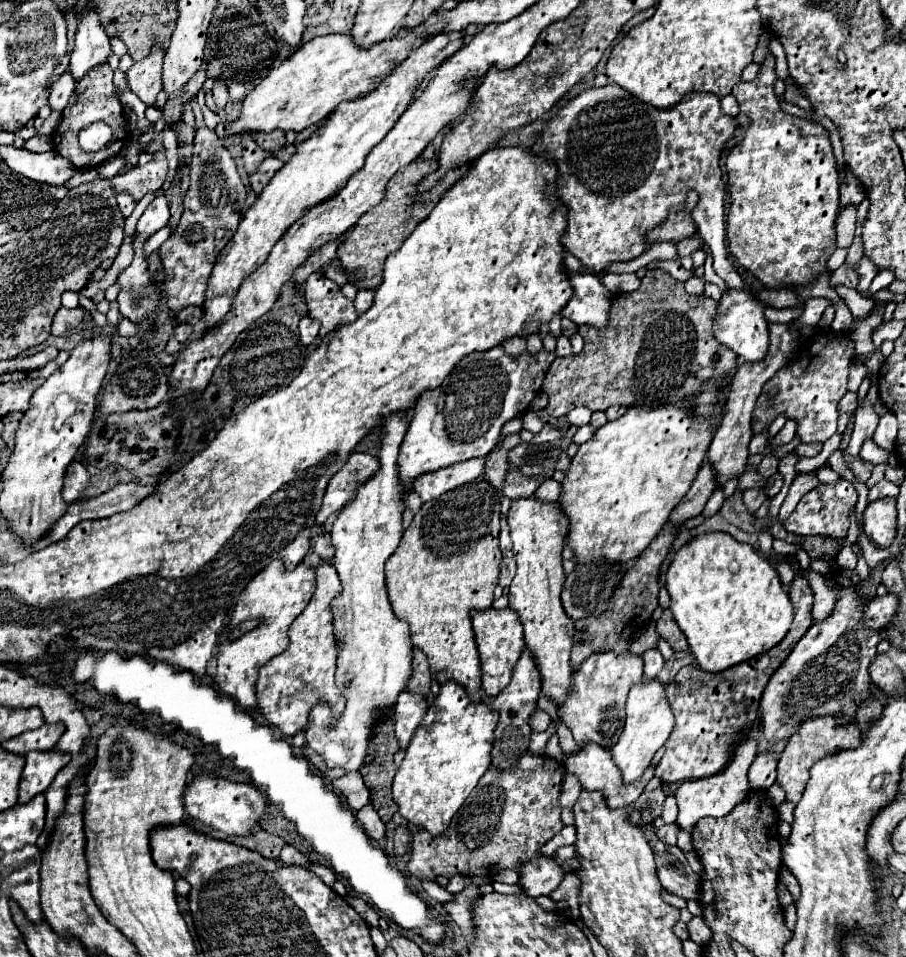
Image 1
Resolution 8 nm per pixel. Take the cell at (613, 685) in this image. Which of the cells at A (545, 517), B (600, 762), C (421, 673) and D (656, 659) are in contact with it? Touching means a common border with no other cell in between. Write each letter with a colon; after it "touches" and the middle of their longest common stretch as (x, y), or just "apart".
A: touches (568, 688)
B: touches (596, 744)
C: apart
D: touches (643, 665)

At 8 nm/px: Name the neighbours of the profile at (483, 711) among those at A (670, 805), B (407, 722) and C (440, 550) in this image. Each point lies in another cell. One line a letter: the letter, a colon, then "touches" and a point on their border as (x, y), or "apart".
A: apart
B: touches (416, 727)
C: touches (464, 688)

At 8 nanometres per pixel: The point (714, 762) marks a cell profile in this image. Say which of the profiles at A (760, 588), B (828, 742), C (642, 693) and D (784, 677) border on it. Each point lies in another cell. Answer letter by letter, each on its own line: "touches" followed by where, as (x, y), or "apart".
A: touches (757, 654)
B: apart
C: touches (672, 712)
D: touches (778, 667)

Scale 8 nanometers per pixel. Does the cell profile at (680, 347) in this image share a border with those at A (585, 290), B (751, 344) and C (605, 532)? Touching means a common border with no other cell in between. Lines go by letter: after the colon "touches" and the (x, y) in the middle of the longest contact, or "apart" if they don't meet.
A: touches (607, 320)
B: touches (716, 338)
C: touches (680, 404)

